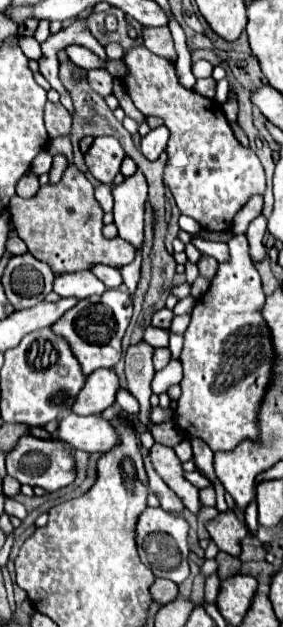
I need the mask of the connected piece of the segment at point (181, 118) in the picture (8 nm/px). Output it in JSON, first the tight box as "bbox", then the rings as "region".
{"bbox":[120,45,264,231],"region":[[[136,45],[124,53],[126,75],[120,79],[126,93],[134,101],[134,105],[146,115],[154,115],[164,119],[164,125],[170,129],[168,141],[168,163],[164,169],[164,185],[172,191],[174,201],[182,215],[196,219],[206,231],[230,231],[234,215],[242,209],[242,205],[256,193],[264,193],[264,169],[260,159],[250,147],[242,147],[236,139],[226,115],[222,113],[222,105],[198,95],[194,89],[186,89],[178,81],[176,65],[160,55],[154,55],[144,45]]]}

